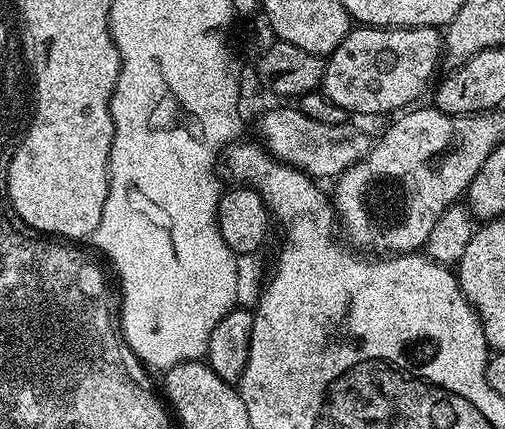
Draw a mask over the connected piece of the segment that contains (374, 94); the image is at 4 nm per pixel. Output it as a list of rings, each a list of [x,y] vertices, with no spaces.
[[[430,25],[352,27],[336,50],[327,54],[322,92],[349,115],[395,114],[419,102],[416,100],[427,91],[428,84],[429,89],[433,84],[440,61],[442,65],[442,33],[439,28]]]

